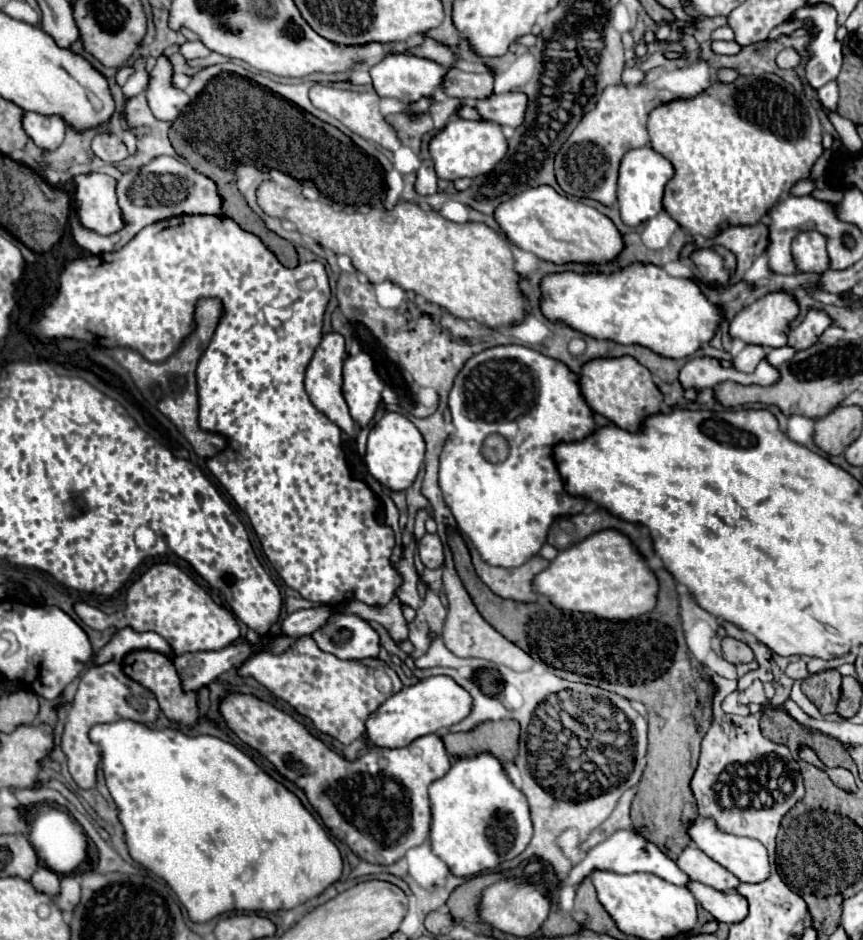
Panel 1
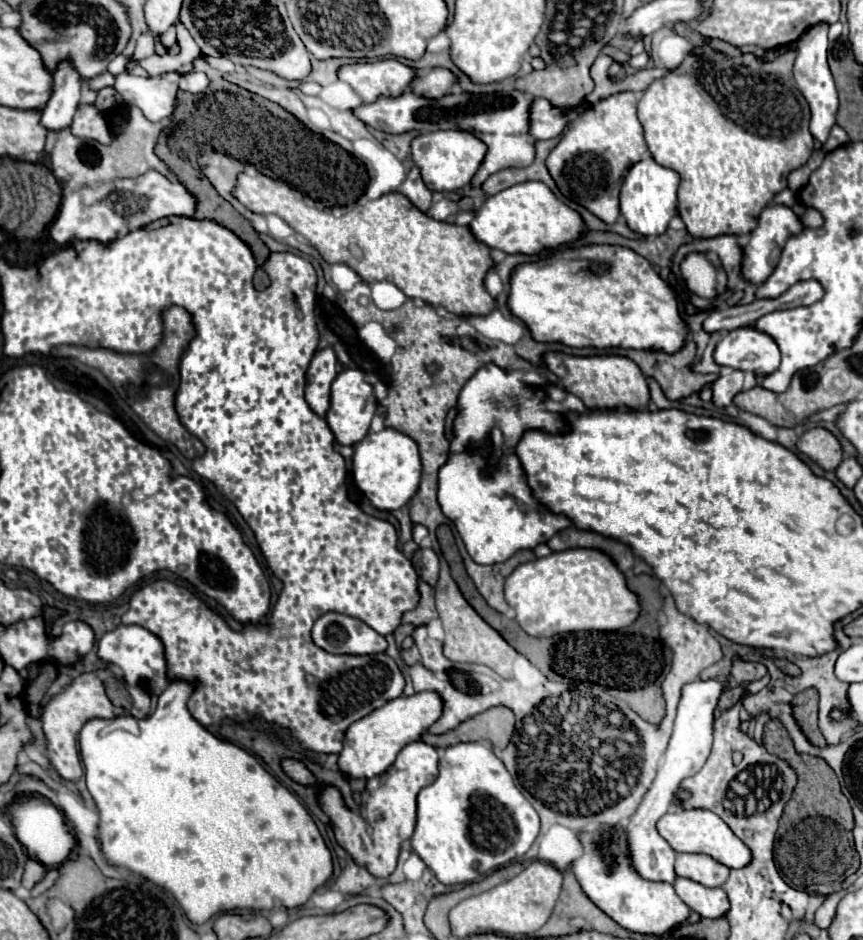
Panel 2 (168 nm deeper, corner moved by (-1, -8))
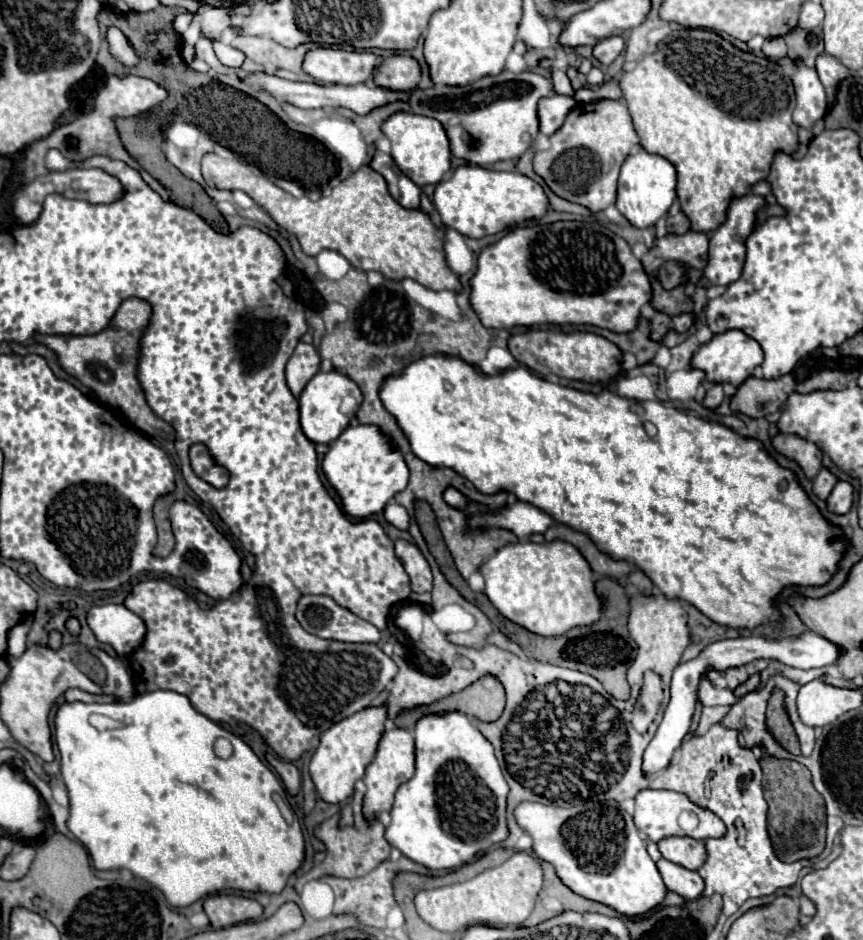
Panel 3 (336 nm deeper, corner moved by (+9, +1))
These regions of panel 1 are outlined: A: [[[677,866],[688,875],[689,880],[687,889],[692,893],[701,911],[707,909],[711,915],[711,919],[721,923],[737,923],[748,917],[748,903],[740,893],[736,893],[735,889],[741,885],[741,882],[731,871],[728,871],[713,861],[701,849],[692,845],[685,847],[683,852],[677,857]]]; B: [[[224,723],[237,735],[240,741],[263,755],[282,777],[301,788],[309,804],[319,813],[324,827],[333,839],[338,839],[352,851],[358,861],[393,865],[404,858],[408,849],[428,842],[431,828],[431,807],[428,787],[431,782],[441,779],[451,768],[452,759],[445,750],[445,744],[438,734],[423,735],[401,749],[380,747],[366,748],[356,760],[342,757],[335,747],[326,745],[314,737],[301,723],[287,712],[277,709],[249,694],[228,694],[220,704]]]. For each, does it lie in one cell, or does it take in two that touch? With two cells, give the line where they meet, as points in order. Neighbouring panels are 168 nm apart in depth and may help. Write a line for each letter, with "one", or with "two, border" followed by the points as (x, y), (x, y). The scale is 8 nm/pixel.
A: two, border (690, 880), (698, 880), (718, 890), (734, 890)
B: one

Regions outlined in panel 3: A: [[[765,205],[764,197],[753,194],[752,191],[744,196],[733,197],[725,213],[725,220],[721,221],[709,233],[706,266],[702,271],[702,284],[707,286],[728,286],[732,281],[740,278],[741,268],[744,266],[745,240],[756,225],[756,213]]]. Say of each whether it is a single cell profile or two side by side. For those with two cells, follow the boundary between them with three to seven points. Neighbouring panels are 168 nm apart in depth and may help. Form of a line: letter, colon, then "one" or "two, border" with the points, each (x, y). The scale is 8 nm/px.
A: one

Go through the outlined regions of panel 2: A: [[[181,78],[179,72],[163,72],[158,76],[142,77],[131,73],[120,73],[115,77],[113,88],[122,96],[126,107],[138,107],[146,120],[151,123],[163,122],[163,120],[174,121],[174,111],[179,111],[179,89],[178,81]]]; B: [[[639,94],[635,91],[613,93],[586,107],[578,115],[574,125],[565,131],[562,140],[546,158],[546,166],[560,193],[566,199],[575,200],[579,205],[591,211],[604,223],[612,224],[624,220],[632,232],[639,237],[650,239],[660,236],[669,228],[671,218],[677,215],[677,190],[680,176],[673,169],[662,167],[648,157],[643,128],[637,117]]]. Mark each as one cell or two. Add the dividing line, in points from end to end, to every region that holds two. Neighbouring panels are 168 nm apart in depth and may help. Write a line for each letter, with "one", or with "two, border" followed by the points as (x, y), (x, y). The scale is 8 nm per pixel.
A: one
B: two, border (643, 159), (638, 160), (623, 176), (621, 186), (617, 192), (620, 218)

